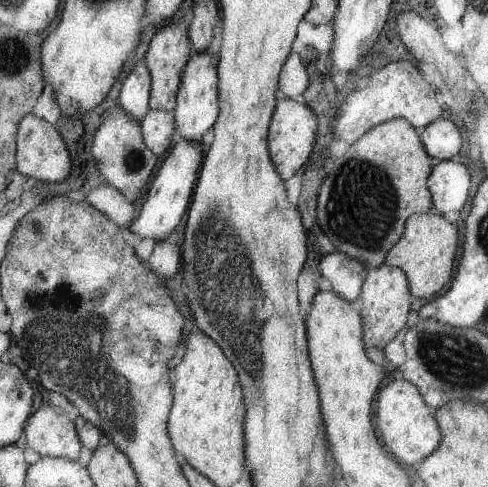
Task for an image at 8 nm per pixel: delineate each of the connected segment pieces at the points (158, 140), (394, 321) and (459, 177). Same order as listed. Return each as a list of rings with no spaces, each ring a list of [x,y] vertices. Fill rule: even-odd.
[[[152,110],[139,122],[142,125],[143,141],[156,156],[166,154],[170,148],[172,132],[176,128],[174,116],[164,110]]]
[[[387,264],[367,267],[366,280],[359,295],[364,308],[360,310],[360,316],[364,316],[364,344],[368,344],[368,348],[383,350],[388,342],[392,342],[398,336],[398,332],[404,328],[412,304],[410,291],[407,275],[403,269]]]
[[[463,161],[437,162],[427,181],[432,193],[432,202],[442,216],[446,212],[461,212],[470,194],[470,173]]]

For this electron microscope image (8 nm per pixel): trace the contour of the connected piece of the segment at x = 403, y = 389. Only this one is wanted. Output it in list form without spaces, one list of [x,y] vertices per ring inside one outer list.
[[[392,379],[380,390],[380,400],[376,400],[376,430],[388,452],[412,469],[414,464],[422,462],[440,446],[442,438],[434,414],[436,410],[427,404],[415,384],[404,379]]]

